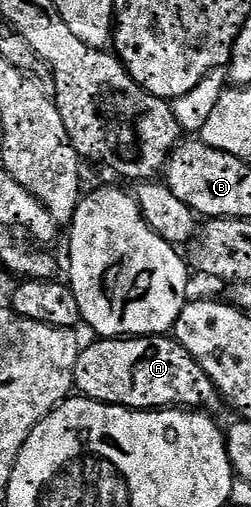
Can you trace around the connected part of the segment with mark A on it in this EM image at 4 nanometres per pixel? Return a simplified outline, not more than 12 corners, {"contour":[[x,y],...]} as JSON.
{"contour":[[170,335],[99,338],[75,388],[133,409],[212,410],[219,390]]}

